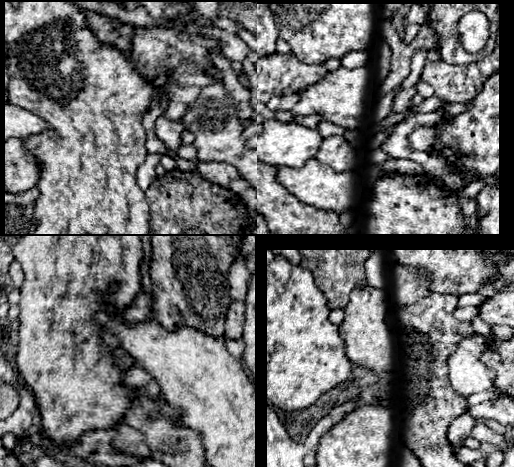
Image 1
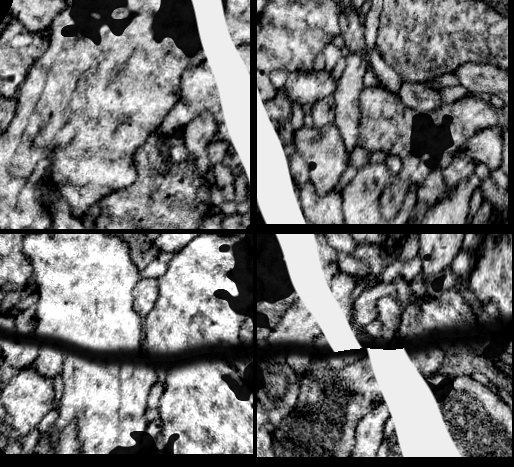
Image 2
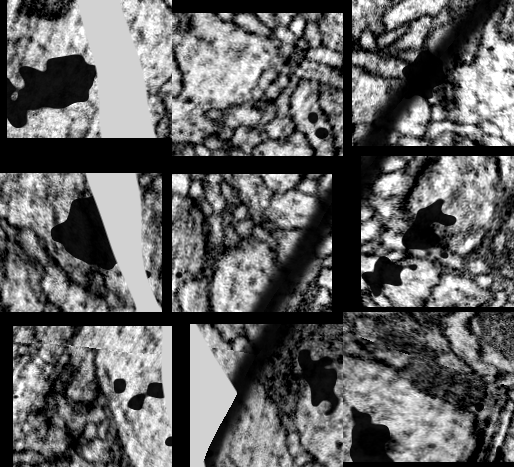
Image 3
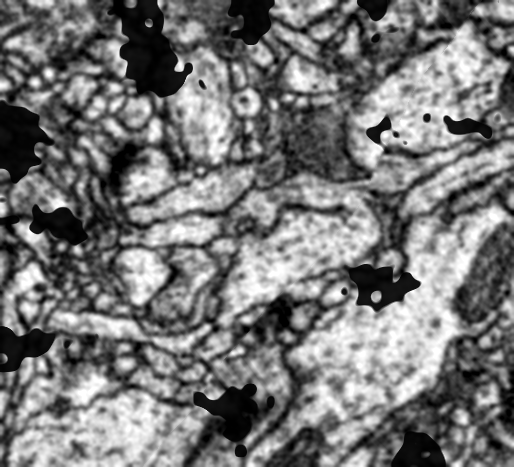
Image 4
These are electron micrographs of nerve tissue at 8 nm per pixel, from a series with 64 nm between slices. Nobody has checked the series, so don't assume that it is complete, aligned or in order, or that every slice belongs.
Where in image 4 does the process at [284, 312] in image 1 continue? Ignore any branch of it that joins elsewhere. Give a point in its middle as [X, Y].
[311, 250]

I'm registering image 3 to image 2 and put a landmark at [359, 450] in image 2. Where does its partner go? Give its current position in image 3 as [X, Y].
[471, 355]

